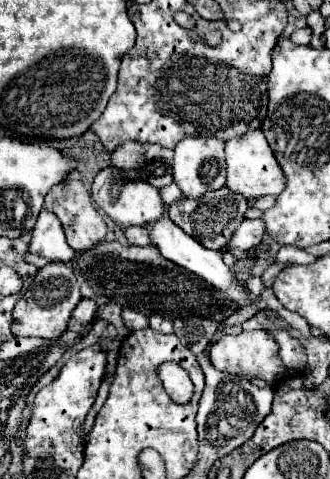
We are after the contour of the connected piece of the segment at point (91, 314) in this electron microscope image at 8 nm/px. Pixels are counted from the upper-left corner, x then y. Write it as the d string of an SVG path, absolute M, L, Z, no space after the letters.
M83 298L83 300L77 304L77 308L73 310L71 320L79 322L79 324L91 324L93 318L95 318L95 312L97 312L95 300L91 300L91 298Z

